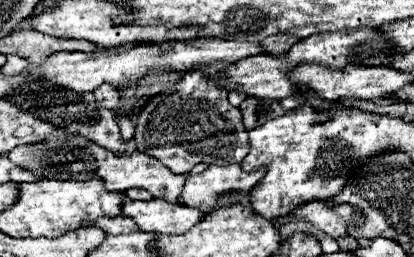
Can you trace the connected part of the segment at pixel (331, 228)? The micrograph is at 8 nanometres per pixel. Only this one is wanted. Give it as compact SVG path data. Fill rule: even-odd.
M308 202L300 208L294 208L290 216L302 216L322 232L326 232L332 238L340 238L348 234L348 226L362 220L362 214L358 214L352 206L340 204L336 208L330 208L330 202Z

